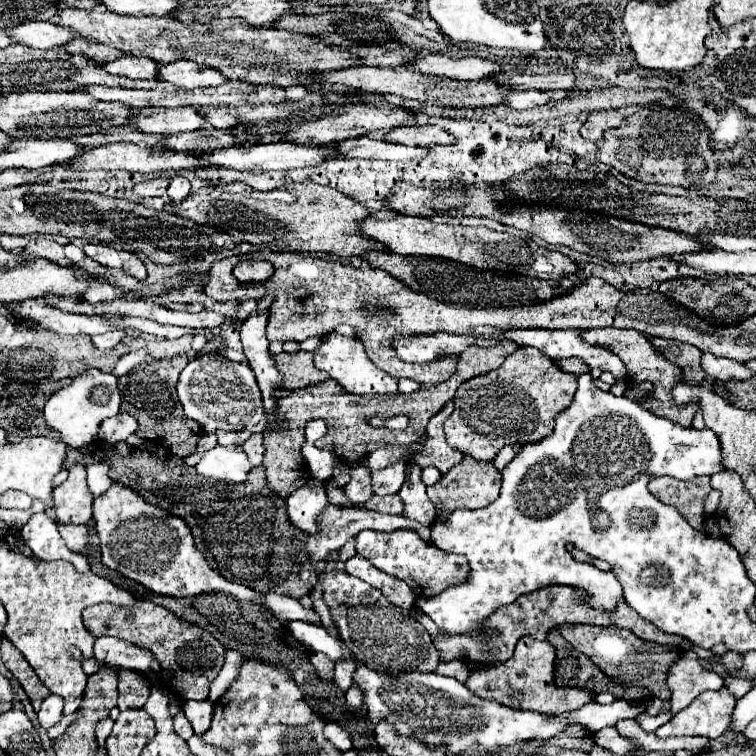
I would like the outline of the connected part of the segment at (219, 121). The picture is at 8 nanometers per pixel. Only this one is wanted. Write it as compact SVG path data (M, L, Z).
M203 108L203 114L207 118L207 124L213 126L213 128L231 128L233 124L237 124L237 110L235 108Z

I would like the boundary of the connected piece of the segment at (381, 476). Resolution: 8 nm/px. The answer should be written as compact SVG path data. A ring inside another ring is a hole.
M397 462L383 470L371 472L373 492L375 494L397 494L405 482L405 468L407 468L405 462Z

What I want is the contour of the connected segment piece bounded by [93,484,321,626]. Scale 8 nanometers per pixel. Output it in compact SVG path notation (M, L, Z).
M113 484L107 494L95 498L93 518L95 518L95 528L101 540L99 546L103 554L103 564L119 572L121 576L139 582L149 592L175 596L175 598L199 596L205 592L223 592L223 594L231 594L249 602L253 602L255 598L265 598L267 606L275 612L275 616L283 620L301 620L301 622L321 626L321 618L317 618L315 610L303 608L295 598L279 596L273 592L259 594L255 590L249 590L243 584L225 580L217 570L211 570L207 560L195 548L189 526L181 518L167 514L159 506L151 506L143 502L127 486Z

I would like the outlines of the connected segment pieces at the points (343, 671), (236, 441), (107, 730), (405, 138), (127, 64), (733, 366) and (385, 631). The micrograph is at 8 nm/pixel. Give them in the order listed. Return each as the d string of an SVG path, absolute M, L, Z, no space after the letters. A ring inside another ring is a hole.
M339 662L335 664L335 684L347 692L349 686L351 686L351 678L353 678L353 672L355 672L355 664L353 662Z
M217 430L216 435L218 444L221 446L242 445L251 436L251 432L249 430L240 431Z
M105 718L105 720L101 720L97 724L97 744L101 746L101 750L105 750L105 740L111 734L111 726L113 726L113 720L111 718Z
M419 126L419 128L395 128L383 140L405 144L405 146L435 146L435 144L455 144L457 138L439 126Z
M121 56L117 60L101 64L103 70L107 70L113 76L125 76L131 80L153 80L157 76L159 64L155 64L149 58L137 58L137 56Z
M709 352L703 354L701 368L705 370L705 374L711 380L721 380L721 382L747 380L747 378L753 376L753 372L745 368L745 364L741 364L737 360L729 360L729 358L717 358L717 356L709 354Z
M339 568L325 570L319 576L319 582L325 604L333 614L333 622L337 622L341 640L369 668L389 674L409 670L433 672L437 668L439 652L435 650L431 636L407 610L397 610L397 606L393 606L379 590Z

